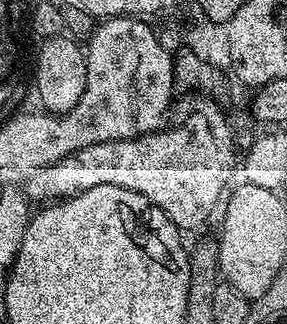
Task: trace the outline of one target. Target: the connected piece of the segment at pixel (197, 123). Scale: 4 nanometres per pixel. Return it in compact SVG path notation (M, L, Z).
M192 119L180 131L167 131L167 135L152 136L141 143L111 140L86 146L74 156L40 170L39 175L32 175L26 181L29 201L55 202L94 186L122 186L122 190L134 190L134 194L142 194L142 198L158 206L176 228L200 228L211 218L216 203L218 208L229 187L228 148L212 136L204 120Z

